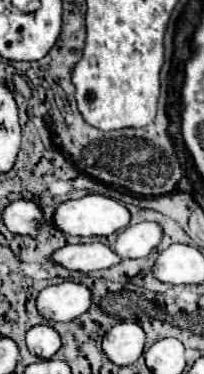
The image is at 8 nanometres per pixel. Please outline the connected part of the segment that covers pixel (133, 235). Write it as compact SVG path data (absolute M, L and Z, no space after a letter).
M138 222L138 224L132 224L132 226L124 228L118 234L112 250L120 258L130 258L130 260L132 258L144 258L158 246L160 240L162 240L160 224Z

